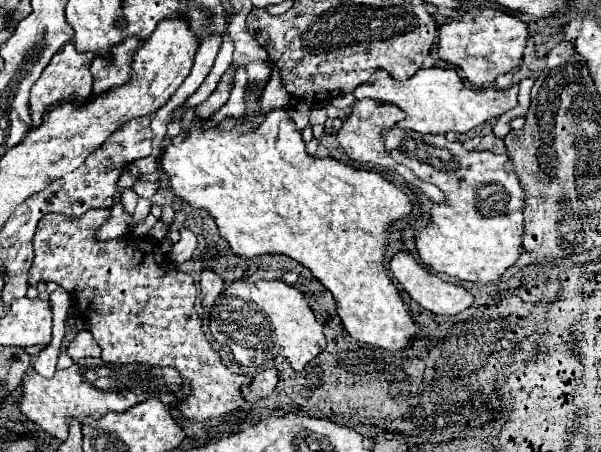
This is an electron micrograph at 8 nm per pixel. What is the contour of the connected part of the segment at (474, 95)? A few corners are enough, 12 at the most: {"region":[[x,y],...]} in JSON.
{"region":[[385,70],[355,88],[419,134],[465,134],[517,104],[519,86],[469,90],[455,70]]}

